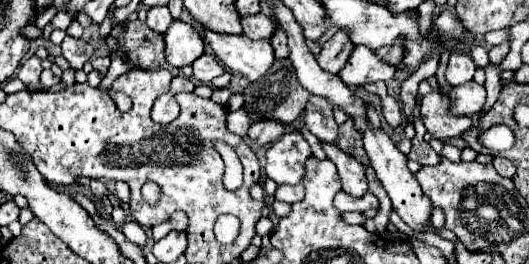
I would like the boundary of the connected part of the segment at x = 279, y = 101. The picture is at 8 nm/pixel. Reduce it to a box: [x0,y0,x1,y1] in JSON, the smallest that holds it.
[242,59,310,125]

